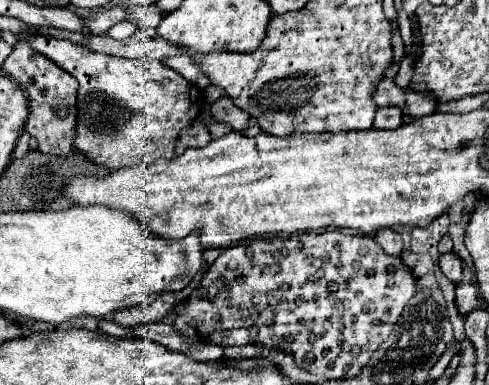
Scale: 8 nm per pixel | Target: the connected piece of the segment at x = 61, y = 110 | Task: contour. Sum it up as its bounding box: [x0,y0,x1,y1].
[2,39,78,157]

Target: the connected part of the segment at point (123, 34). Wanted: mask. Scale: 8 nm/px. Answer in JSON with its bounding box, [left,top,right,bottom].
[108,21,136,39]

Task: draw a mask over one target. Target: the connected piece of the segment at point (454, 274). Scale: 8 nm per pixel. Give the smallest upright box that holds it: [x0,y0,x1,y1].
[440,253,462,285]

